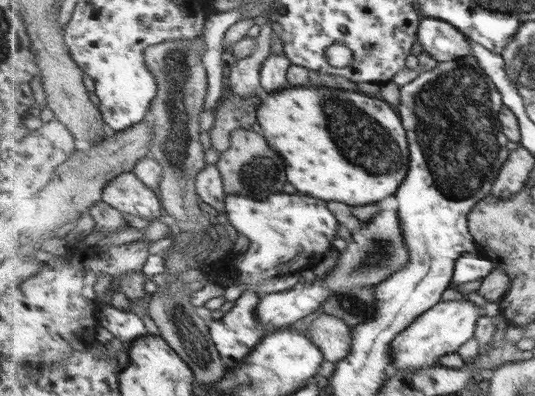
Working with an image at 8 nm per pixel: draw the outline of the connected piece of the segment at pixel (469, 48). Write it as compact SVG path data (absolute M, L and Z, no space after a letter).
M424 18L419 29L419 42L424 50L439 62L452 62L463 56L472 56L474 52L473 44L469 41L467 34L454 24L442 19Z

